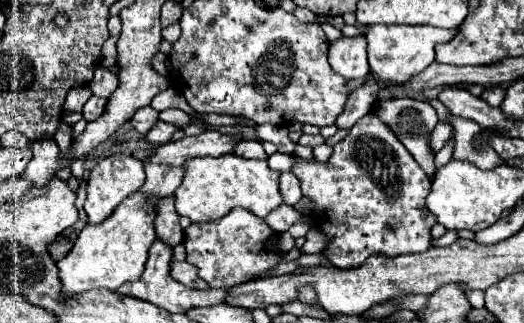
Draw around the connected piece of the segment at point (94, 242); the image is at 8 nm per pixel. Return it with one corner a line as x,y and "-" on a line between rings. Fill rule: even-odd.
135,192
123,206
119,206
119,210
115,210
115,214
111,214
111,218
107,218
107,222
101,222
99,226
87,224
81,230
73,250
57,262
63,294
75,296
93,288
109,288
111,292
115,292
123,282
139,278
147,262
149,246
155,240
153,220
155,204
149,206
145,198

